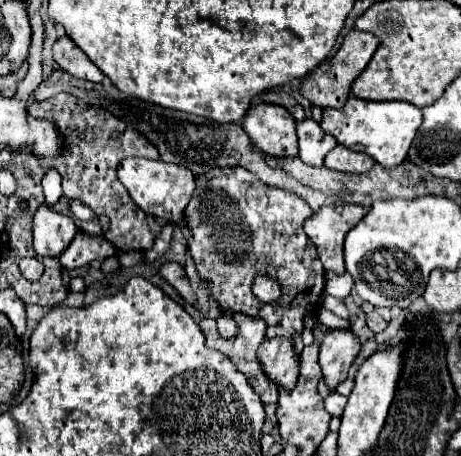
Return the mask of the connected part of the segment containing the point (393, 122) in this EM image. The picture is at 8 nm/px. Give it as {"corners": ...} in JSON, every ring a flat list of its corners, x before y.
{"corners":[[349,94,345,106,341,110,325,108,323,118,319,126,337,138,337,142,349,150,369,154,379,162,381,166,397,166,405,160,407,150,417,134,417,128,423,122,423,114,417,106,411,106,403,100,391,100,391,102,369,102,363,98,357,98]]}

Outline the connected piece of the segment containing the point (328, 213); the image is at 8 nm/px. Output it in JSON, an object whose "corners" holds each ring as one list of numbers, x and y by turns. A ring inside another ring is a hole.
{"corners":[[331,204,305,222,305,232,317,244,325,270,345,274,343,238,363,220,363,214,367,214,367,208,359,204]]}

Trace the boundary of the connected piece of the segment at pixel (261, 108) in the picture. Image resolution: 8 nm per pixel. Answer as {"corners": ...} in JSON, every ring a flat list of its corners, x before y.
{"corners":[[253,102,243,118,243,130,267,156,297,156,295,118,283,106]]}

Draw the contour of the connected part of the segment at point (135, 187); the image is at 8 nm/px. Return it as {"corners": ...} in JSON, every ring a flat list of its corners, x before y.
{"corners":[[125,158,117,166,117,178,143,212,155,218,163,218,167,222,177,222,179,218,183,218,183,210,189,204,191,194,195,190,195,176,191,170,163,160]]}

